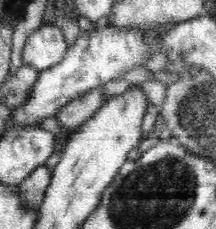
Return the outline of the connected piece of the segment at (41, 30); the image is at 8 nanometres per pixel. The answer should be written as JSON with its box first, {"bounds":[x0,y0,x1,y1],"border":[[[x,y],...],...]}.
{"bounds":[22,23,67,72],"border":[[[44,23],[28,36],[22,50],[23,63],[41,72],[63,59],[67,49],[64,32],[57,25]]]}

